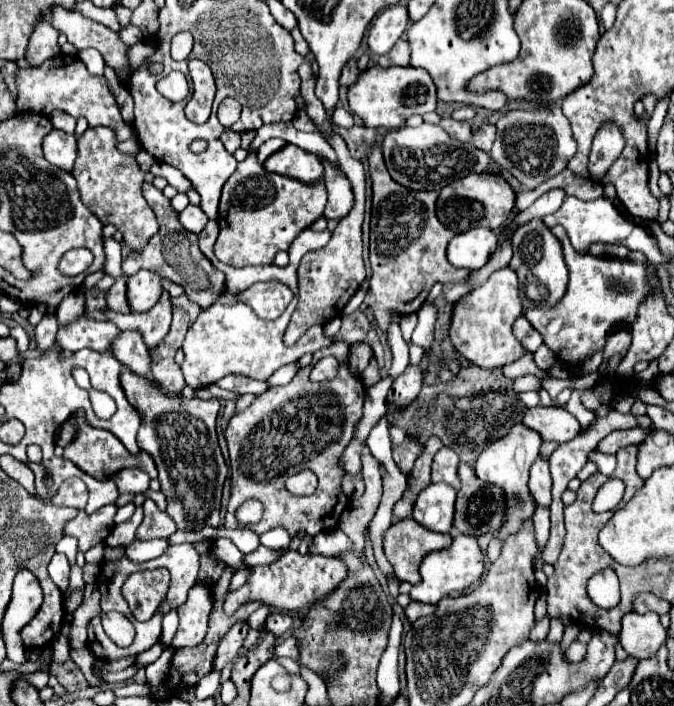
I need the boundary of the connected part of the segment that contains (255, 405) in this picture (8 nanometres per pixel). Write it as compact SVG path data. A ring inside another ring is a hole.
M332 341L332 345L316 351L312 361L316 363L322 355L334 355L342 363L336 379L312 383L308 379L312 365L302 367L288 385L270 387L262 395L256 395L250 407L230 419L224 435L230 451L232 497L228 503L224 527L240 527L234 519L234 513L246 499L258 499L264 505L262 519L250 525L250 529L258 535L274 527L284 527L290 535L300 529L308 535L316 535L336 527L338 517L348 501L340 491L344 471L338 469L334 461L354 433L354 425L362 415L366 395L366 387L350 371L348 353L350 345L346 341ZM298 469L310 469L318 477L318 491L312 497L292 497L284 489L286 477L298 473Z

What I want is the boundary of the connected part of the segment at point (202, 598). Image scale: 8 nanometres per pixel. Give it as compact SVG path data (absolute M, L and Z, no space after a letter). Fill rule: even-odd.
M196 585L190 593L186 603L182 603L176 611L180 617L178 631L172 639L172 647L194 647L198 645L208 629L208 615L212 609L210 589L208 585Z

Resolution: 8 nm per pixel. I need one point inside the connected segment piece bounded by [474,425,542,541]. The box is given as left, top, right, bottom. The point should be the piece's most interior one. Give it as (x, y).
(506, 462)

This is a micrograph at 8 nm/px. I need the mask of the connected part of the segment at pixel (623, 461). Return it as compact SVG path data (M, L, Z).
M628 445L628 447L622 447L618 453L616 453L616 459L618 459L618 465L614 469L614 473L610 477L616 477L616 479L622 479L625 484L625 493L616 509L623 508L632 495L644 485L644 479L638 477L636 473L636 445Z

